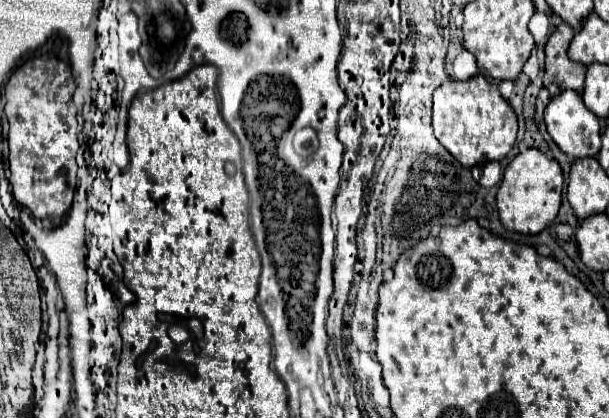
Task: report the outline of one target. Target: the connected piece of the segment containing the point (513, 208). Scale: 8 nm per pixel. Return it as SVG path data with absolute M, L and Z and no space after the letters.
M526 149L518 153L508 163L502 185L498 189L498 197L496 197L502 225L506 229L512 229L524 235L540 233L558 215L560 201L562 201L562 187L564 187L564 177L562 177L562 169L558 161L548 159L538 149Z

